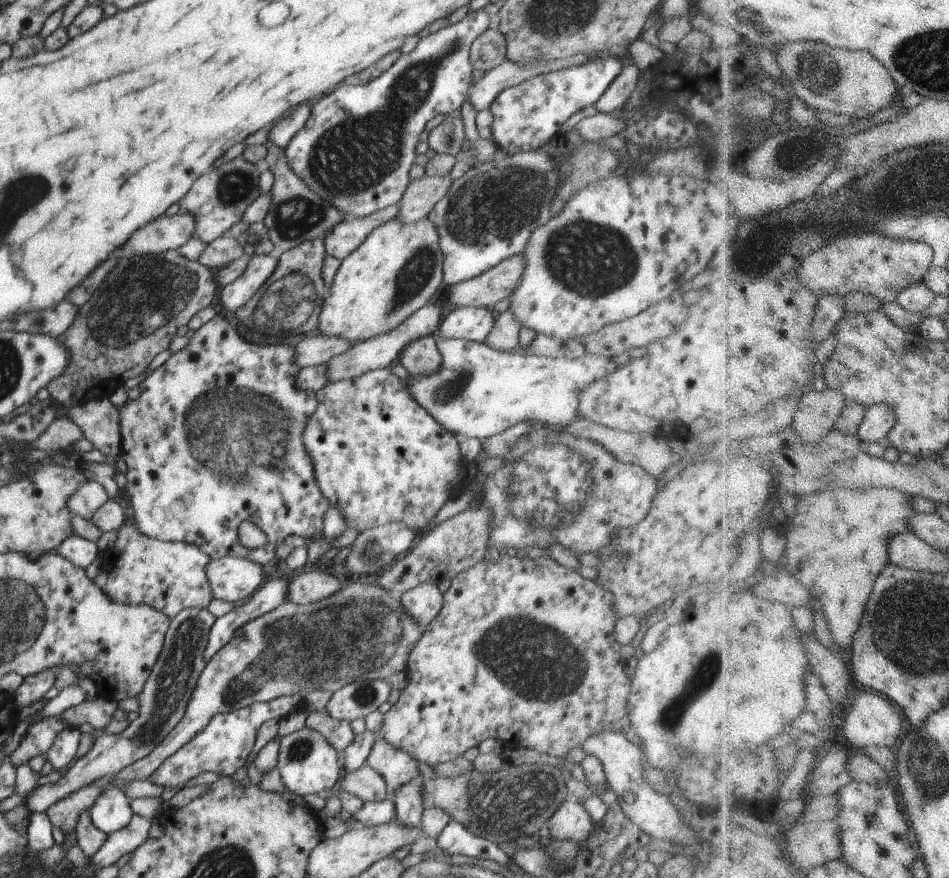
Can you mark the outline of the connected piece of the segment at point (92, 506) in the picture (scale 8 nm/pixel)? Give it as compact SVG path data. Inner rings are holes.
M86 480L66 499L66 506L72 516L78 515L90 521L93 512L108 499L106 489L101 484Z

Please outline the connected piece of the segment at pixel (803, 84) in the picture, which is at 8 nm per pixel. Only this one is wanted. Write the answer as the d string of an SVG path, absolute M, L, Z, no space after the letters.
M789 41L776 52L776 60L791 82L792 90L817 111L847 114L858 119L890 108L900 90L895 76L872 54L834 48L816 41Z

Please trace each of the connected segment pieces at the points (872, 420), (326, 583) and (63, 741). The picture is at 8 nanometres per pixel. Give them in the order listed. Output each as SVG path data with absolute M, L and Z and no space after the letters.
M886 403L871 405L859 435L862 440L886 444L888 436L895 430L899 416L895 408Z
M315 567L302 574L292 574L287 580L287 600L295 605L307 605L332 596L340 588L336 577Z
M64 727L54 739L46 752L46 759L51 762L56 771L66 769L66 766L76 758L80 734L81 732L77 727Z

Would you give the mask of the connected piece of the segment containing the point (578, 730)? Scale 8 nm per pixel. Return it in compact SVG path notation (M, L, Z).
M502 553L496 562L486 556L484 559L480 559L473 567L468 570L461 572L454 576L451 580L450 587L443 594L443 605L438 611L438 614L425 626L423 629L422 636L418 639L415 647L410 653L409 659L407 660L407 685L400 691L400 696L390 710L383 715L383 725L380 729L379 736L382 736L384 740L387 740L394 748L403 750L408 753L413 759L420 762L426 762L429 766L436 766L438 763L445 763L446 761L454 760L456 757L462 757L464 752L473 746L478 746L483 740L487 738L502 738L504 742L514 742L516 746L546 746L546 752L550 752L550 756L565 756L572 750L572 748L578 748L582 746L582 743L589 736L596 736L596 733L601 732L612 732L615 730L617 733L627 733L630 728L630 720L628 714L628 703L627 698L630 692L631 679L624 672L624 664L622 664L622 658L620 658L619 650L621 644L619 644L614 638L614 626L616 626L616 618L613 615L612 610L612 599L613 595L609 593L603 586L594 582L594 579L590 575L576 572L573 569L564 567L559 564L555 559L551 559L549 555L542 555L537 558L529 558L527 555L522 553Z

